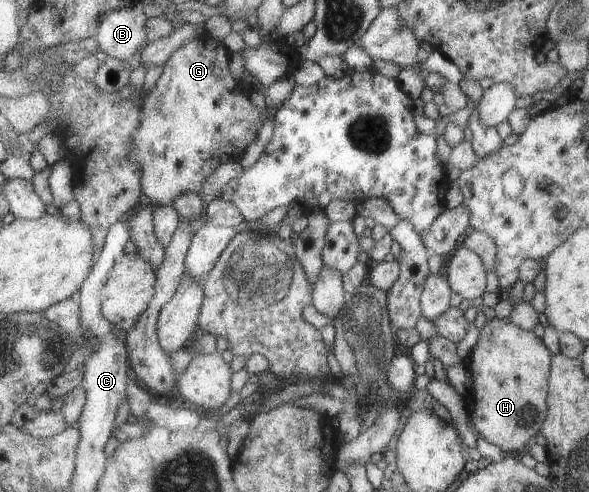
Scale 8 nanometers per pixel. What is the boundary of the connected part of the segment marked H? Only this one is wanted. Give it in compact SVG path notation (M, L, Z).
M510 318L508 319L491 319L486 325L480 330L480 335L478 338L478 343L472 349L472 353L469 355L467 360L467 366L470 368L471 376L473 376L473 399L475 400L475 404L473 404L473 412L471 414L471 421L478 432L478 434L483 437L489 443L496 445L500 450L503 450L505 454L509 454L511 452L525 452L527 450L527 442L533 438L533 436L537 436L541 433L541 428L543 428L545 424L545 420L547 420L547 414L549 414L549 406L547 405L547 398L549 397L549 379L552 372L552 353L551 350L544 344L544 340L542 338L537 337L533 330L524 330L519 326L516 326L511 322Z

